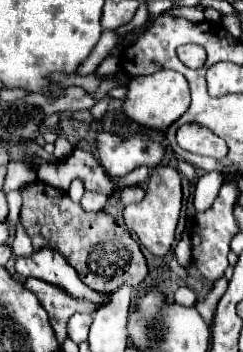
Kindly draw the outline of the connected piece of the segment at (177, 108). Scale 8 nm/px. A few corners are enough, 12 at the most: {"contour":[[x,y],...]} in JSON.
{"contour":[[170,69],[130,79],[122,111],[164,131],[190,105]]}

